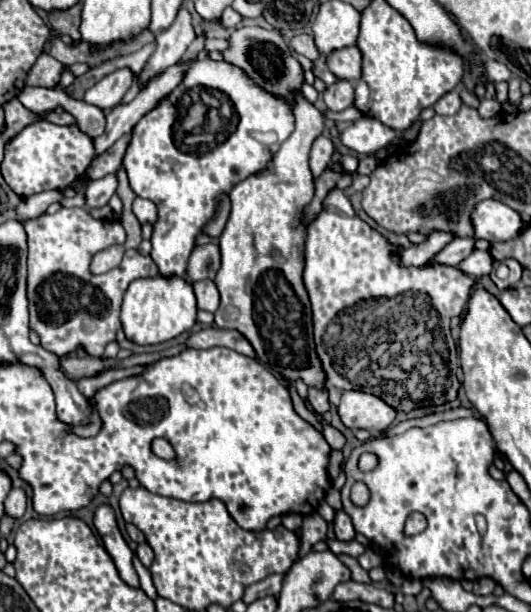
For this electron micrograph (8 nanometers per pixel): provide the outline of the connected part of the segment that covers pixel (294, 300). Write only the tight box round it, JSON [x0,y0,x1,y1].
[214,29,324,387]

